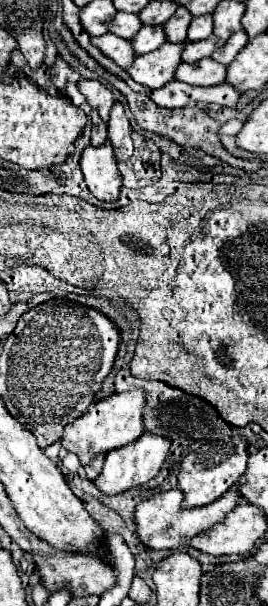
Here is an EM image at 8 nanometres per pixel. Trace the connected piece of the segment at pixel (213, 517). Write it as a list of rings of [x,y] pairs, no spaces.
[[[170,489],[164,493],[156,493],[146,501],[140,501],[134,507],[134,523],[136,523],[136,533],[138,539],[144,547],[148,549],[178,549],[182,547],[182,537],[192,537],[194,533],[202,533],[202,529],[210,529],[210,525],[222,521],[222,517],[234,509],[238,501],[238,489],[230,489],[224,493],[218,501],[198,507],[198,509],[182,509],[182,491],[180,489]]]

